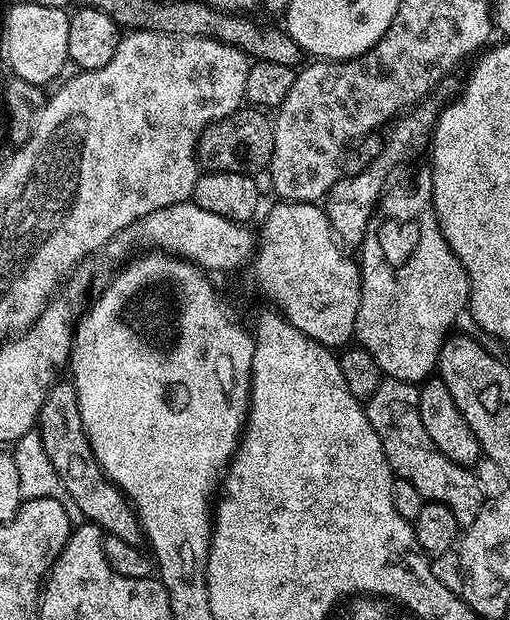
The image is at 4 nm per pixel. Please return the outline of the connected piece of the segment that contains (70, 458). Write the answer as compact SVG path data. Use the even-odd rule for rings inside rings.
M56 382L47 392L46 399L39 410L37 430L42 437L42 445L49 456L49 461L53 464L53 469L61 477L62 484L73 498L77 509L81 509L84 520L95 523L108 535L121 537L121 541L129 541L129 545L143 547L145 536L135 508L131 506L130 499L123 494L120 487L108 479L96 460L92 446L89 445L73 383Z

